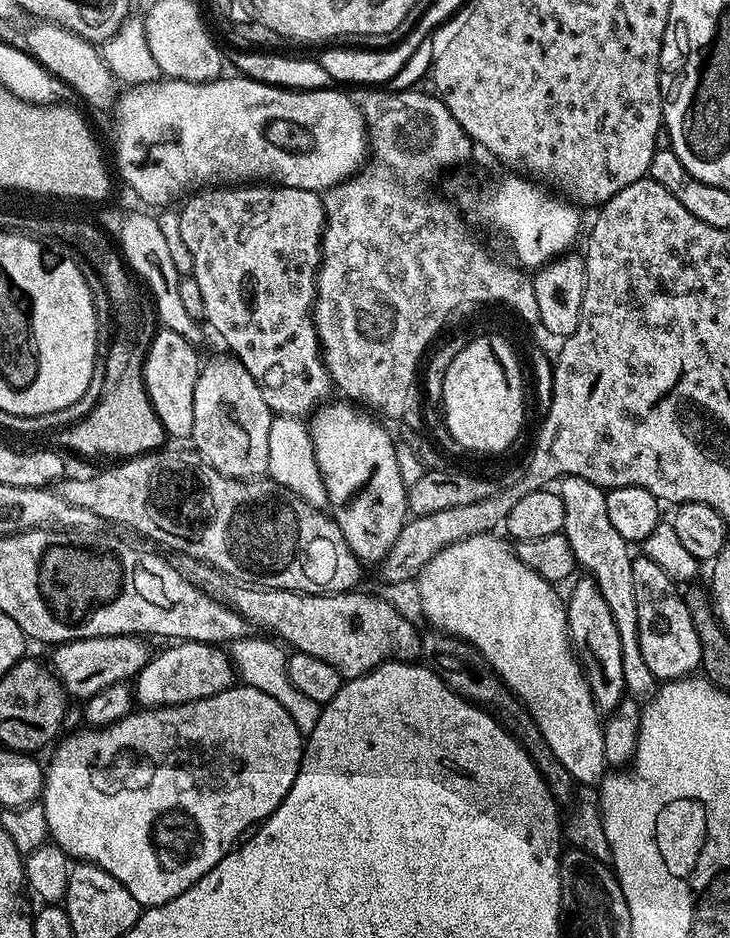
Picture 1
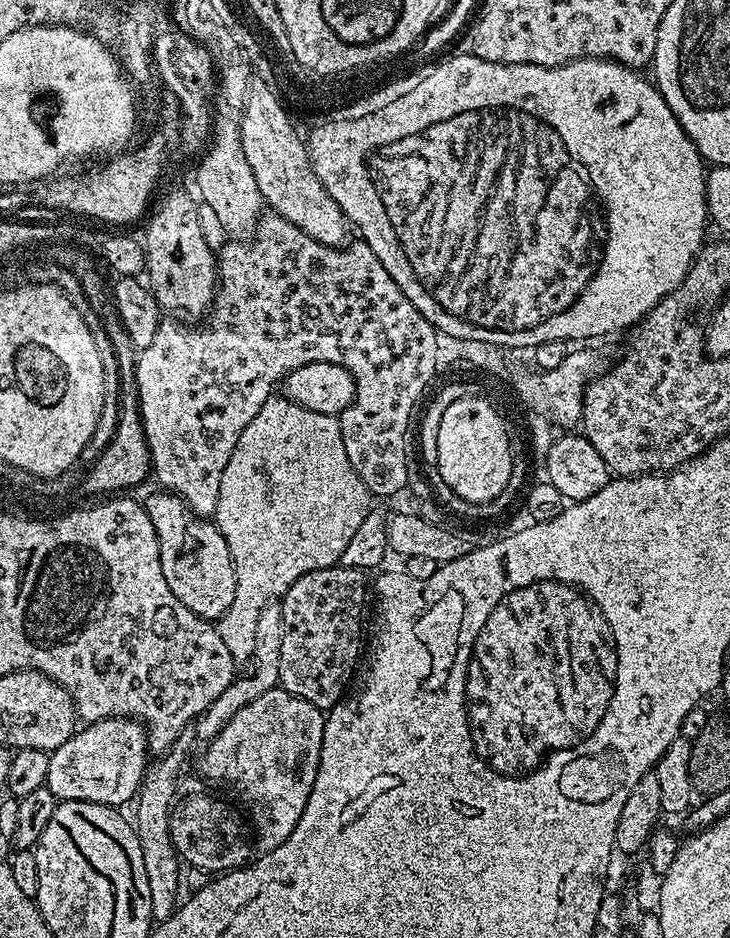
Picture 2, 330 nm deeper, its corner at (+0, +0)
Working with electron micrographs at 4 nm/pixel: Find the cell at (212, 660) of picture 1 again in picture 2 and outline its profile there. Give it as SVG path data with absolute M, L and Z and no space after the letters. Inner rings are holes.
M111 716L105 720L93 720L85 723L69 740L62 742L49 755L49 773L46 774L45 785L57 801L81 800L95 804L110 804L124 806L127 800L137 799L145 771L150 763L148 737L143 723L132 720L129 716Z

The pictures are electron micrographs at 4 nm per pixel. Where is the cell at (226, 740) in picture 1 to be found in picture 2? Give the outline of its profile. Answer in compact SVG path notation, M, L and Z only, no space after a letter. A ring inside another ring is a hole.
M277 686L262 694L262 698L254 698L250 706L242 706L242 710L238 710L238 714L234 714L234 718L222 726L220 733L207 741L205 748L208 749L200 760L200 772L206 779L220 784L221 793L229 792L224 794L237 796L248 807L248 816L256 831L254 848L257 853L263 854L282 846L282 842L290 838L294 826L298 826L302 810L306 810L306 798L310 798L310 790L318 774L324 718L325 713L321 709L302 698L291 696L285 688Z

